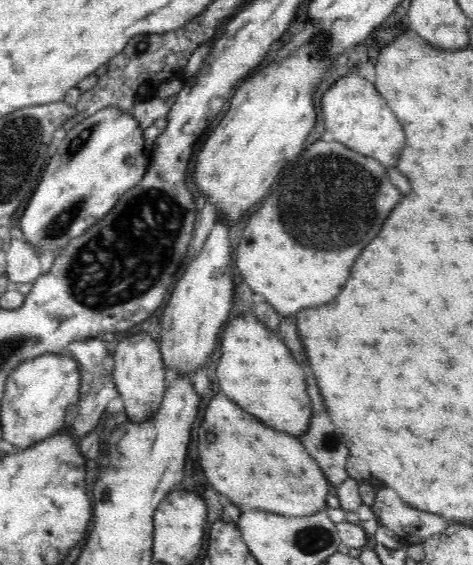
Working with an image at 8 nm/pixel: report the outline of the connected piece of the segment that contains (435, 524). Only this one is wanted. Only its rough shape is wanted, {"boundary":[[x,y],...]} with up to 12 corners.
{"boundary":[[377,488],[378,522],[411,544],[450,524],[410,507],[392,488]]}

